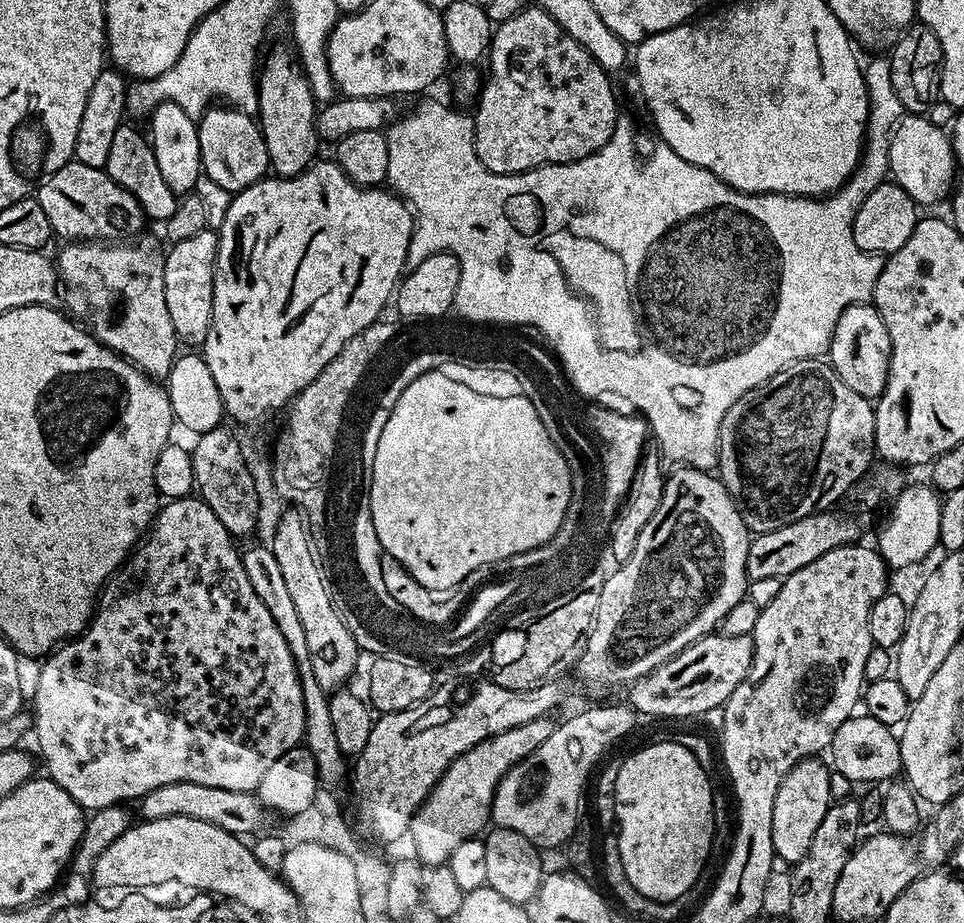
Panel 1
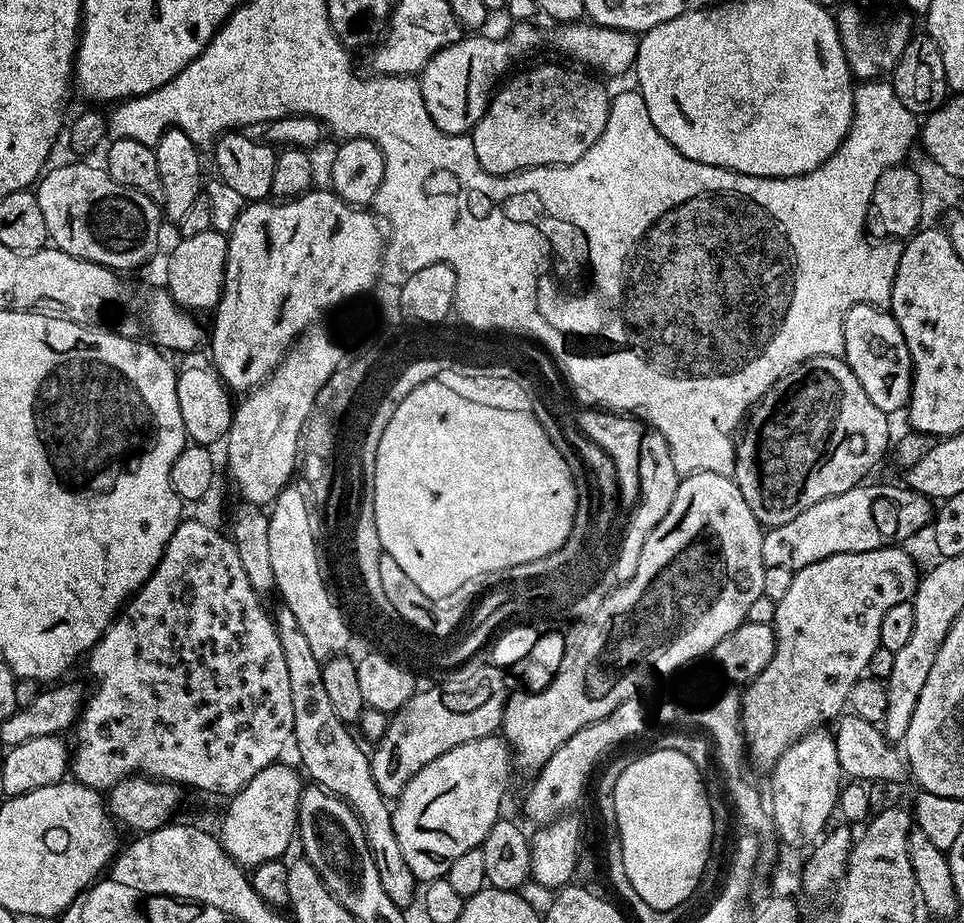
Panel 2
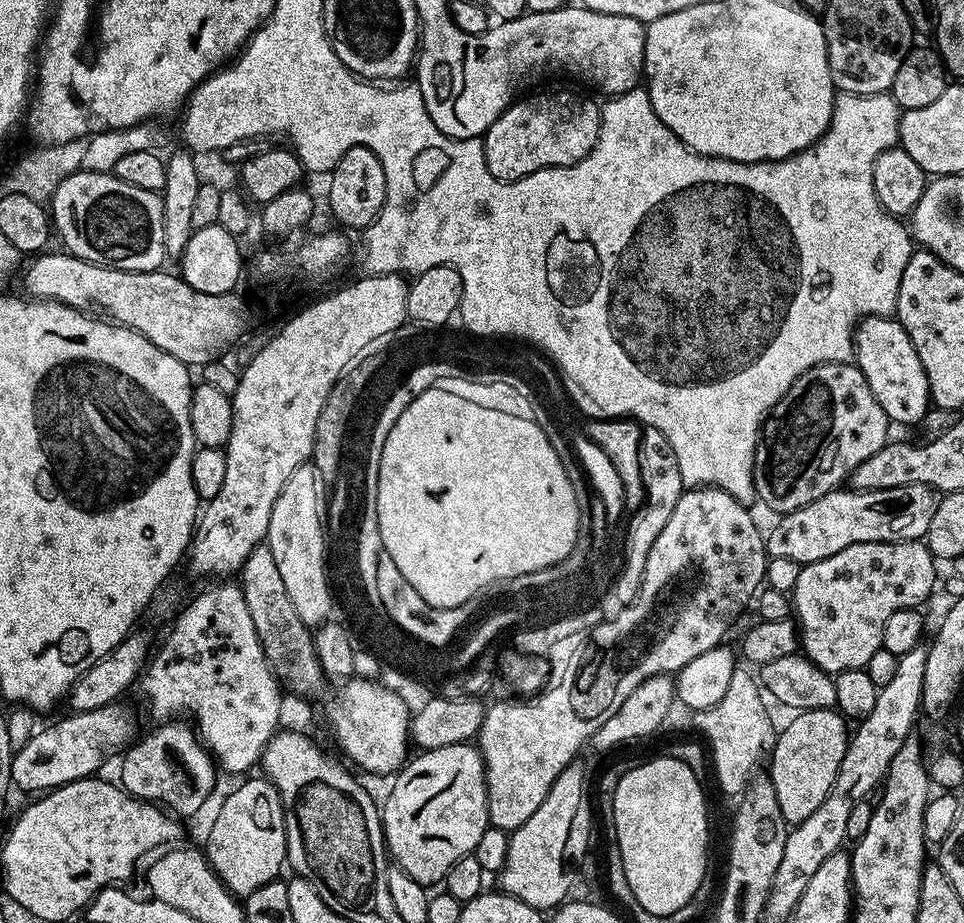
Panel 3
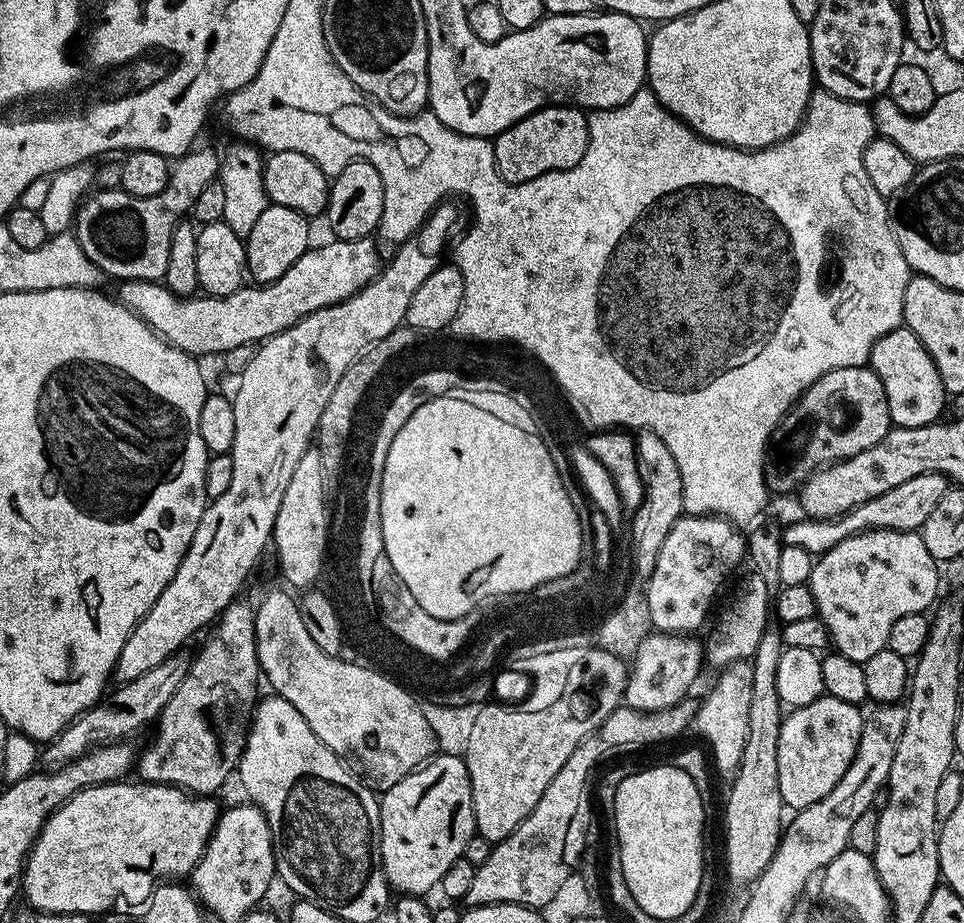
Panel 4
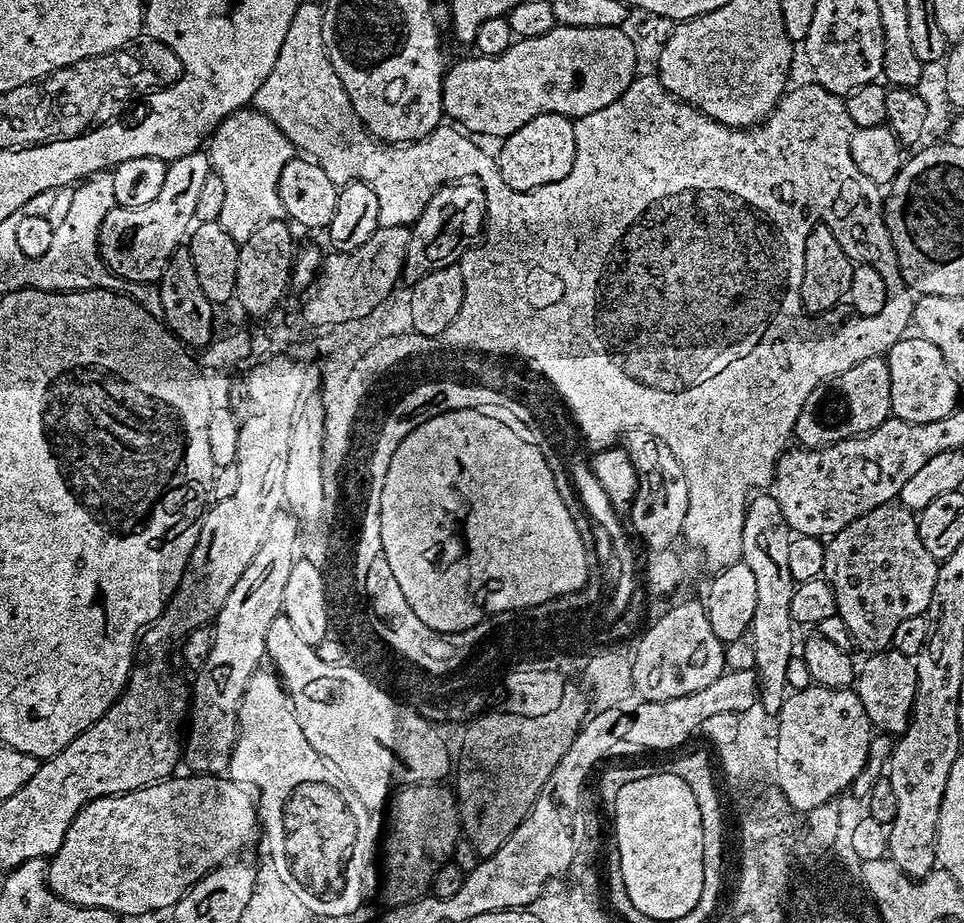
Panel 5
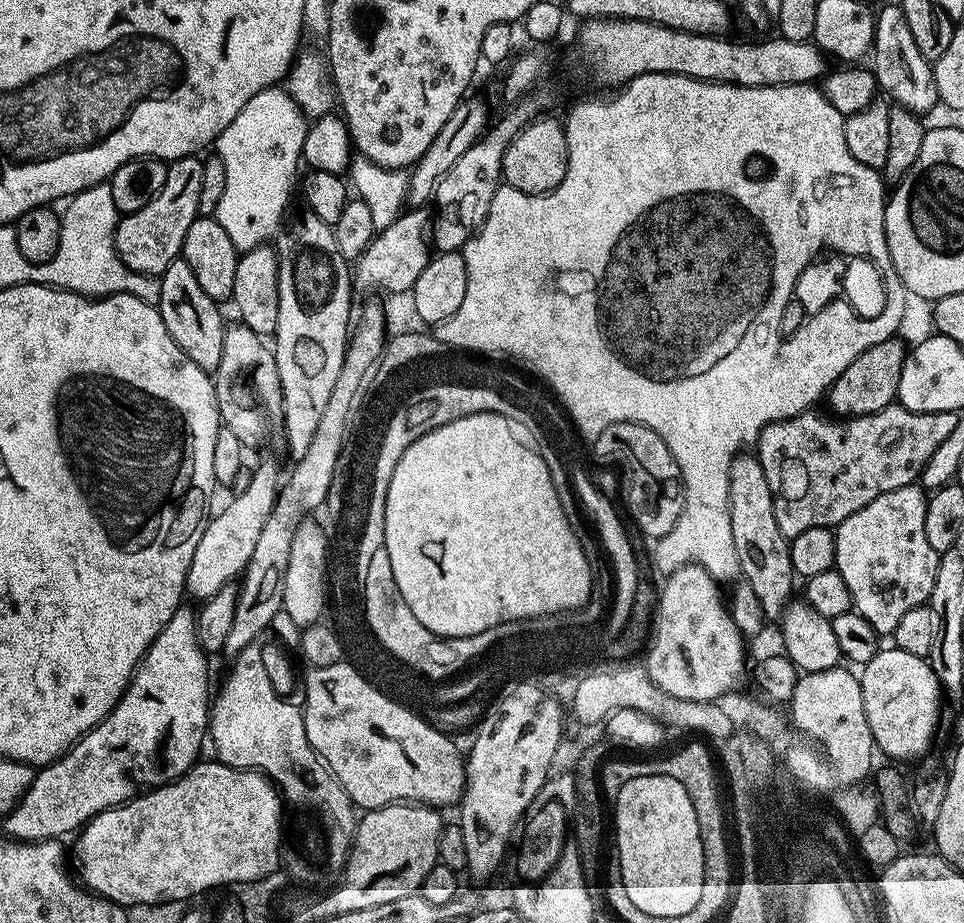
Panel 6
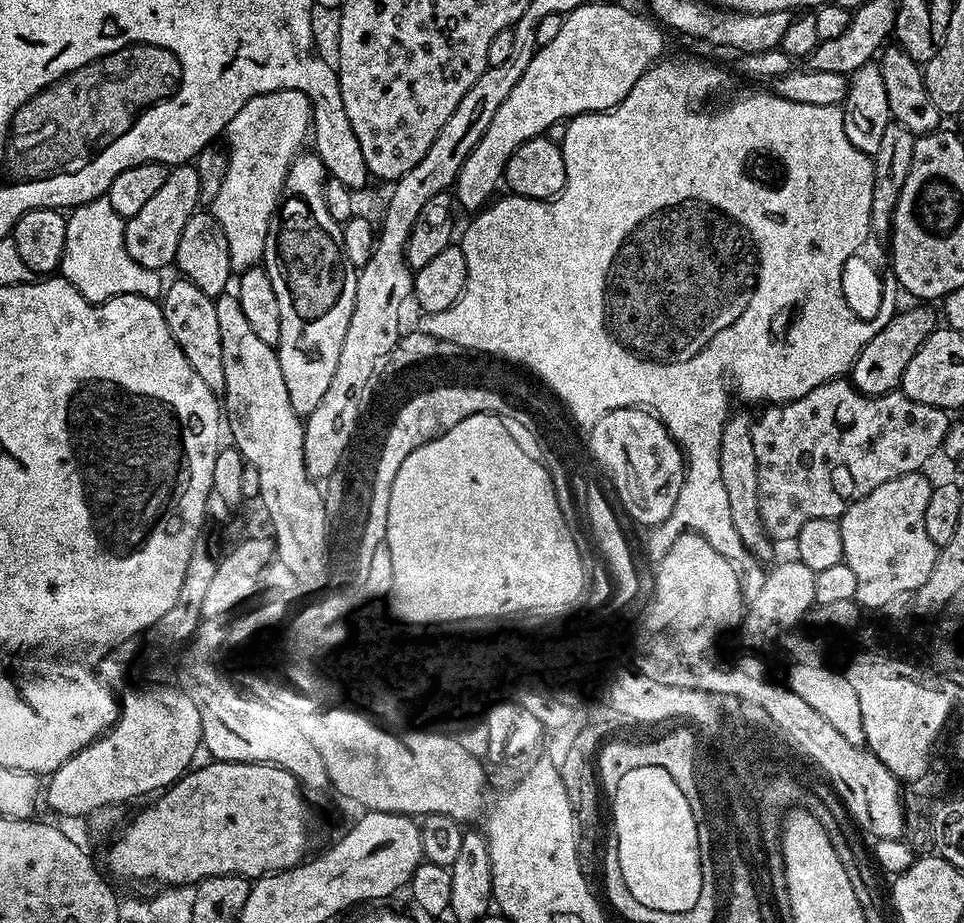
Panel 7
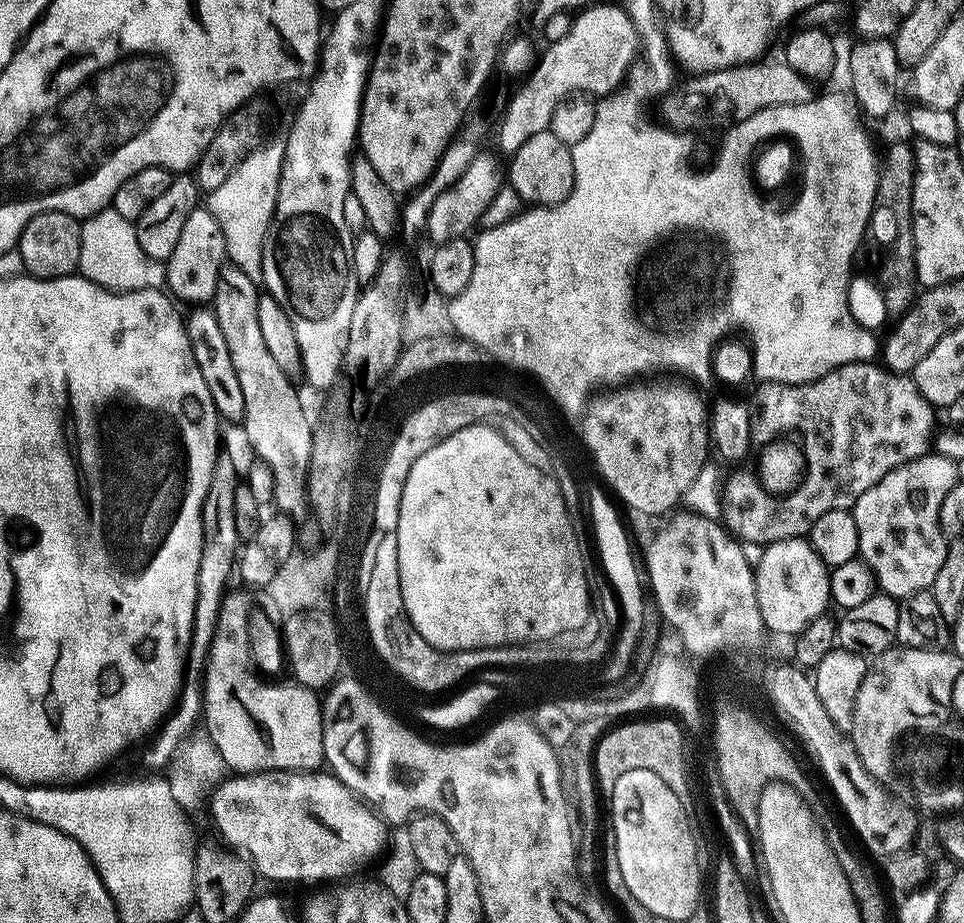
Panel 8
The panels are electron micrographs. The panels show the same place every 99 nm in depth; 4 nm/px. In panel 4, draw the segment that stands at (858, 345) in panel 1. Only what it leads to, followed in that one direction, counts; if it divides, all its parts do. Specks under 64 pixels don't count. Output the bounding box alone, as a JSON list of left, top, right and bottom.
[870,326,946,428]

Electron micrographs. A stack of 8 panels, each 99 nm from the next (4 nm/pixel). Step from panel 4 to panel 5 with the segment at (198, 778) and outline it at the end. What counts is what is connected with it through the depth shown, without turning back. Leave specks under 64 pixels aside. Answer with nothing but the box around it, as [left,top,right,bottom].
[182,510,302,774]

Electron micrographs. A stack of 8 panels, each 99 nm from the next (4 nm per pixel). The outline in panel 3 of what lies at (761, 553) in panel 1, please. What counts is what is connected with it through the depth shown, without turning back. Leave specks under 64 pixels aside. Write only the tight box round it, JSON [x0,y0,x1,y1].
[766,484,940,566]

